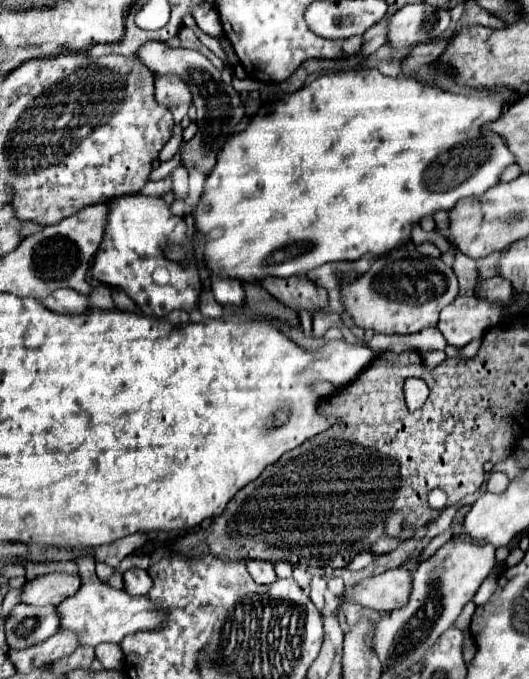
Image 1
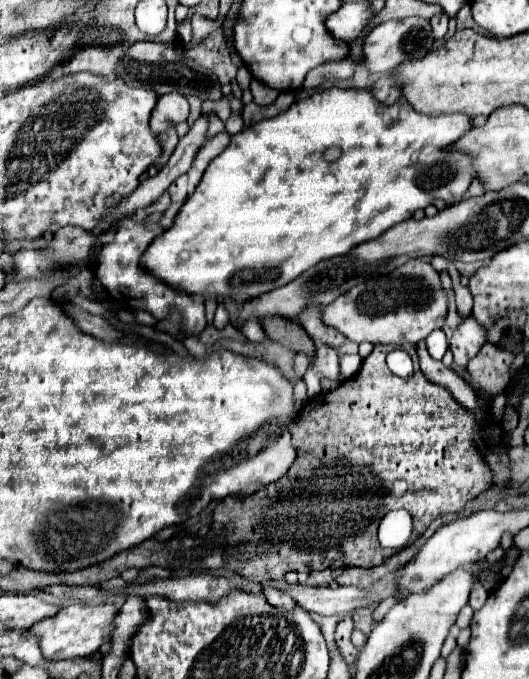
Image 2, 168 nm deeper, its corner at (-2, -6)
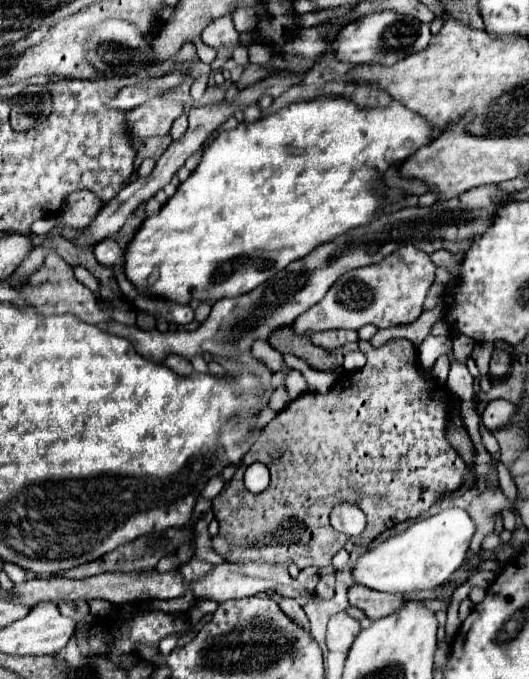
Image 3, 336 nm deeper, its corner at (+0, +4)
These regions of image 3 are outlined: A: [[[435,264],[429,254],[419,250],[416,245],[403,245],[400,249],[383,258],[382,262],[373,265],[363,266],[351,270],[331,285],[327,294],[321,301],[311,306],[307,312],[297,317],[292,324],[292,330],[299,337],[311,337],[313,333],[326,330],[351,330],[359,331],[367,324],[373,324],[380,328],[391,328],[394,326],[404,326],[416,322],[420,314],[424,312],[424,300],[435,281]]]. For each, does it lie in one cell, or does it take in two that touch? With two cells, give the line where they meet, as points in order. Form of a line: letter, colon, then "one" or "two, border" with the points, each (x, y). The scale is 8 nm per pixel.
A: one

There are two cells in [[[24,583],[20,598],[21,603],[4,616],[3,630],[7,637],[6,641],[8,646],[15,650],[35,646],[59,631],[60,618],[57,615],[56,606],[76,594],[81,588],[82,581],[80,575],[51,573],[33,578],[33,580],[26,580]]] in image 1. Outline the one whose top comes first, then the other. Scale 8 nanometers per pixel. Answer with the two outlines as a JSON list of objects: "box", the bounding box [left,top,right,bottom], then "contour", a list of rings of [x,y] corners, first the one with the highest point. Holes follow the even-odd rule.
[{"box":[21,573,81,606],"contour":[[[51,573],[33,580],[26,580],[22,586],[21,603],[30,606],[59,606],[81,588],[80,575]]]},{"box":[4,604,59,650],"contour":[[[17,604],[4,616],[6,641],[11,649],[23,650],[44,642],[59,631],[56,607]]]}]

